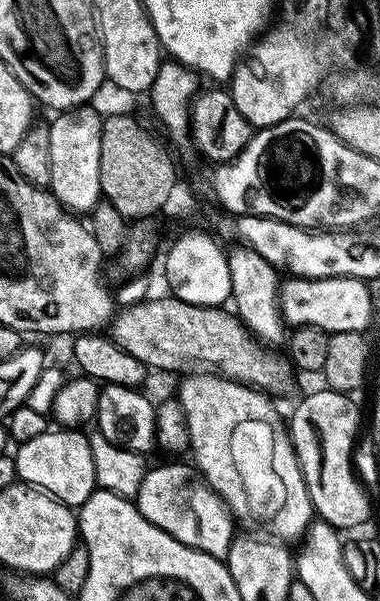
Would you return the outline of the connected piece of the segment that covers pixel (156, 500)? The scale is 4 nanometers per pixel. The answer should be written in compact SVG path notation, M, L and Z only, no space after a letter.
M191 464L188 465L160 465L157 469L149 468L142 479L142 487L134 504L147 521L178 539L178 543L211 557L227 558L234 536L233 514L222 498L208 486L204 474Z

